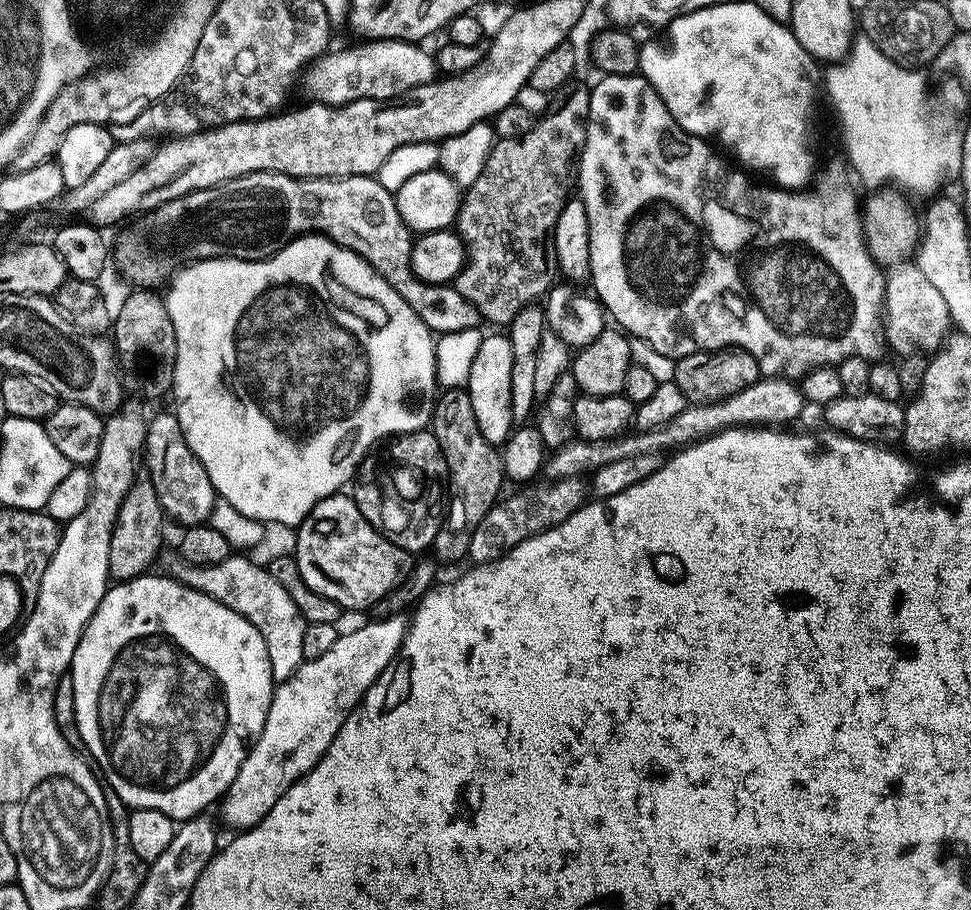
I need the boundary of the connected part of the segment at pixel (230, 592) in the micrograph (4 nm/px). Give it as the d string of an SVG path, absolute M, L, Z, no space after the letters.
M229 554L226 559L217 564L211 564L205 568L198 568L195 564L177 563L175 579L180 580L184 584L189 584L192 588L198 588L210 598L214 598L218 602L222 602L230 610L234 610L238 614L242 614L242 618L246 618L258 630L258 634L262 634L262 638L266 642L266 654L270 654L270 670L272 671L273 681L279 682L290 678L298 671L305 658L302 654L302 634L304 633L305 619L304 615L298 610L298 606L294 606L294 598L290 598L290 594L286 594L286 590L282 590L282 586L278 586L278 582L274 582L274 578L268 572L267 567L263 563L255 564L252 560L247 560L244 554Z

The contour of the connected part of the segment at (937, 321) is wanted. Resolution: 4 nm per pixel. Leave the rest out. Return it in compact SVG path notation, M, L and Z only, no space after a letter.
M901 262L887 273L884 282L884 302L882 305L882 335L900 351L912 354L917 348L920 352L935 353L949 335L950 317L946 301L938 294L935 286L930 286L926 274L915 262Z

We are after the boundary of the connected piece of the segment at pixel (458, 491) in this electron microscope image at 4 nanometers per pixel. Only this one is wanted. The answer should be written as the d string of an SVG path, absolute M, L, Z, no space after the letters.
M446 388L437 395L432 405L430 431L434 438L438 438L438 446L446 458L450 492L452 488L452 505L448 508L448 520L446 516L437 528L435 536L431 537L430 544L436 551L435 559L441 565L456 564L467 557L470 538L478 522L482 522L482 518L486 518L496 501L501 499L500 487L506 484L506 477L497 445L482 438L482 430L478 430L478 418L474 418L470 394L464 388Z

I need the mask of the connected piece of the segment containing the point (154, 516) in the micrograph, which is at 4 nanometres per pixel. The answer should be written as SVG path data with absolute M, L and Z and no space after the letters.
M137 478L130 486L126 498L122 498L122 510L118 510L116 525L110 538L110 562L108 574L113 581L132 580L145 575L160 552L164 540L166 517L164 507L158 502L154 486L146 478Z

